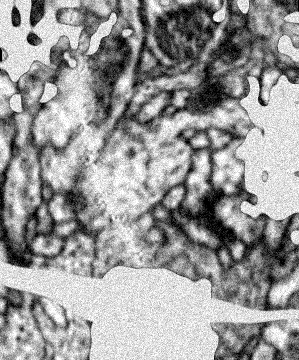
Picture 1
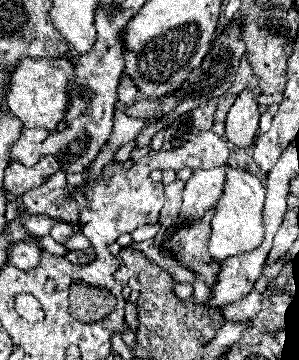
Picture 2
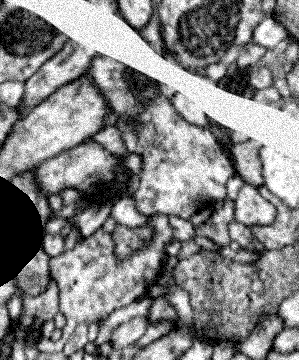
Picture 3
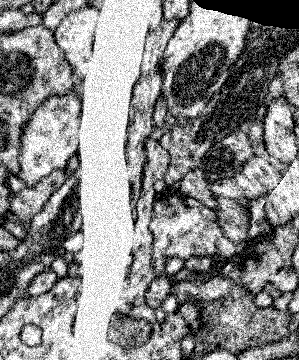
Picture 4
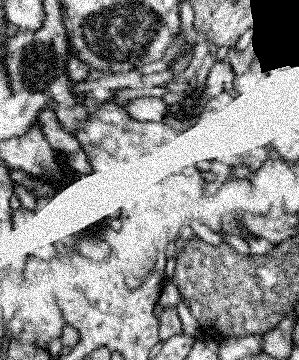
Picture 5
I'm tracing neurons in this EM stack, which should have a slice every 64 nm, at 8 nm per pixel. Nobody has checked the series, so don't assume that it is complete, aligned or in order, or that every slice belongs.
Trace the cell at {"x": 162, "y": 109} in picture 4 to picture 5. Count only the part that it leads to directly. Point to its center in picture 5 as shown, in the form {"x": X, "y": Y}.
{"x": 79, "y": 68}

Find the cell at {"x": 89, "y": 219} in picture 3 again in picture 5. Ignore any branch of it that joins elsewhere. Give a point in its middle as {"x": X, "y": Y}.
{"x": 94, "y": 249}

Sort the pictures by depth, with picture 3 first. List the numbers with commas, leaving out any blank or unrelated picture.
3, 5, 1, 2, 4

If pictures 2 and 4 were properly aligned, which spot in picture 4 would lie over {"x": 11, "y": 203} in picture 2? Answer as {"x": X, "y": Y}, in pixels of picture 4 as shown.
{"x": 23, "y": 231}

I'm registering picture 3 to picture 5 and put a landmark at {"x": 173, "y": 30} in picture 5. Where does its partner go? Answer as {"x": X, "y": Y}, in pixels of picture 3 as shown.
{"x": 258, "y": 10}

